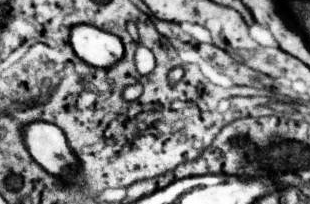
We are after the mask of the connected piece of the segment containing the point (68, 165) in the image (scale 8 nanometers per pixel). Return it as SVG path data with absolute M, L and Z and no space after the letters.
M33 121L27 123L23 129L23 143L29 151L29 155L51 175L61 175L65 169L77 169L77 157L73 155L73 151L67 145L67 139L63 135L63 131L47 121Z

